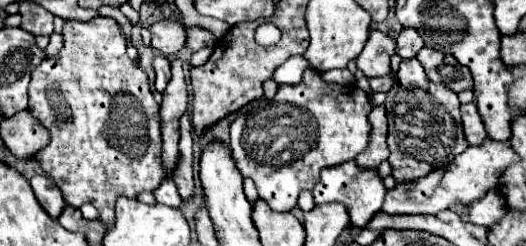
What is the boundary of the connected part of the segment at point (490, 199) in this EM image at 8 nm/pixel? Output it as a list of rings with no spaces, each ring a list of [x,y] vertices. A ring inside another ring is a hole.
[[[489,190],[481,200],[477,200],[471,206],[469,222],[487,228],[493,222],[497,222],[497,218],[501,218],[505,214],[505,210],[507,210],[507,204],[505,204],[503,194],[497,190]]]

